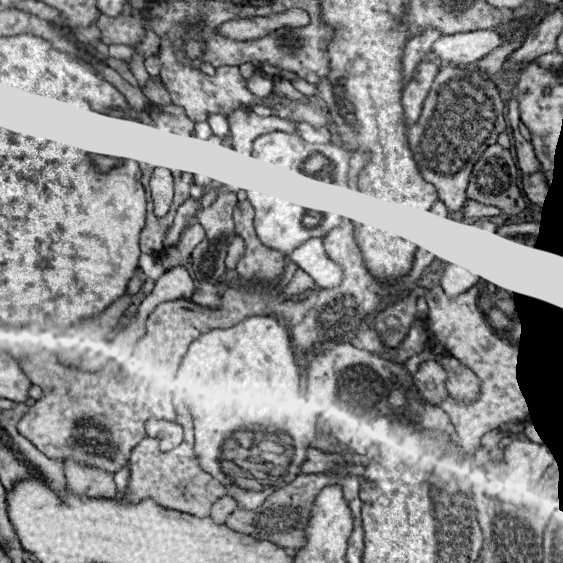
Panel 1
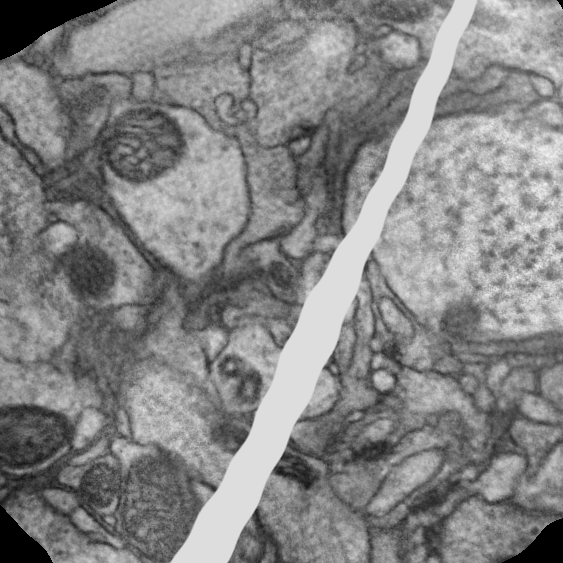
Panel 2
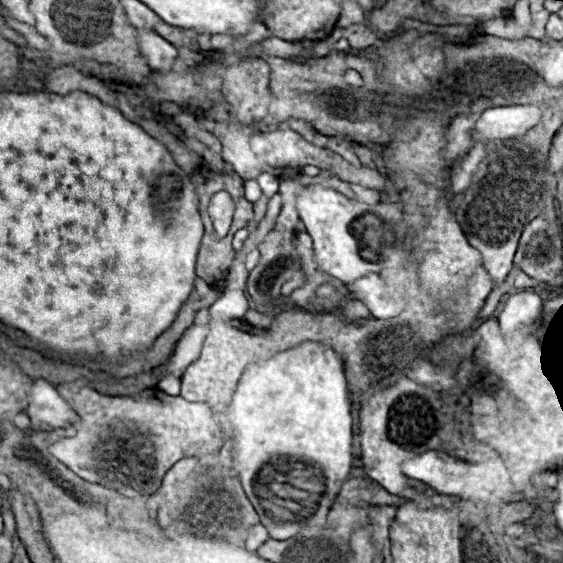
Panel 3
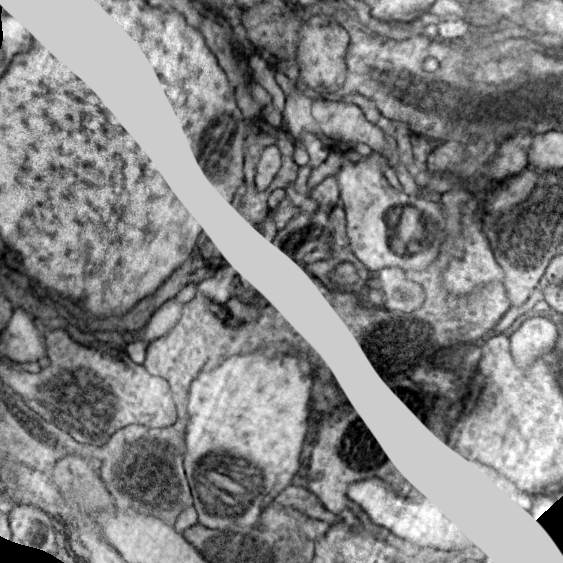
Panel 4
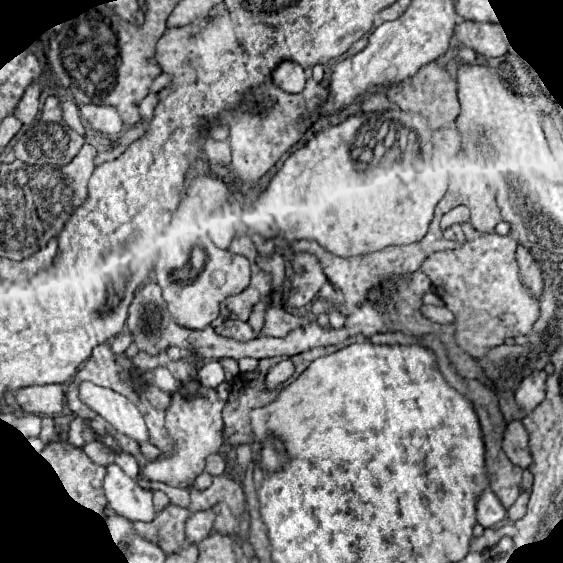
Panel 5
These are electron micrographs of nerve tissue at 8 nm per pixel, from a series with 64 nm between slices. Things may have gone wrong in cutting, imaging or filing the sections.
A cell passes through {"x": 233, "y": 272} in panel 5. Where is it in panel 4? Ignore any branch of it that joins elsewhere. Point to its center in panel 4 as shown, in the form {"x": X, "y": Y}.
{"x": 363, "y": 185}

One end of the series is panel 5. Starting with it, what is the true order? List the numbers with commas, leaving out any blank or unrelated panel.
5, 2, 1, 3, 4

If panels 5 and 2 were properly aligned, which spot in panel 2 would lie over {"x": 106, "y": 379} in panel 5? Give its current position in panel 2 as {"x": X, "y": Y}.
{"x": 372, "y": 482}

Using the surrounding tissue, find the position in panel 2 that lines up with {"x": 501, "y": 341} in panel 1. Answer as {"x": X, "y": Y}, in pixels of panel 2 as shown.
{"x": 19, "y": 404}

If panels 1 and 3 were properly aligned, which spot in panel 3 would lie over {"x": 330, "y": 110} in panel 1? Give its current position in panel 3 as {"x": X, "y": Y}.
{"x": 380, "y": 173}

